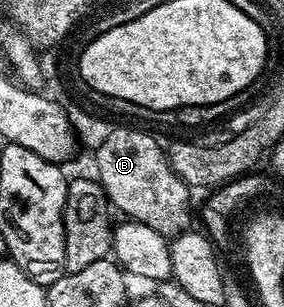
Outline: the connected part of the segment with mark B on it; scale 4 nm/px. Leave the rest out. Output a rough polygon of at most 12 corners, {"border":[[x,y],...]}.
{"border":[[148,132],[94,149],[113,209],[166,238],[189,227],[187,184]]}

